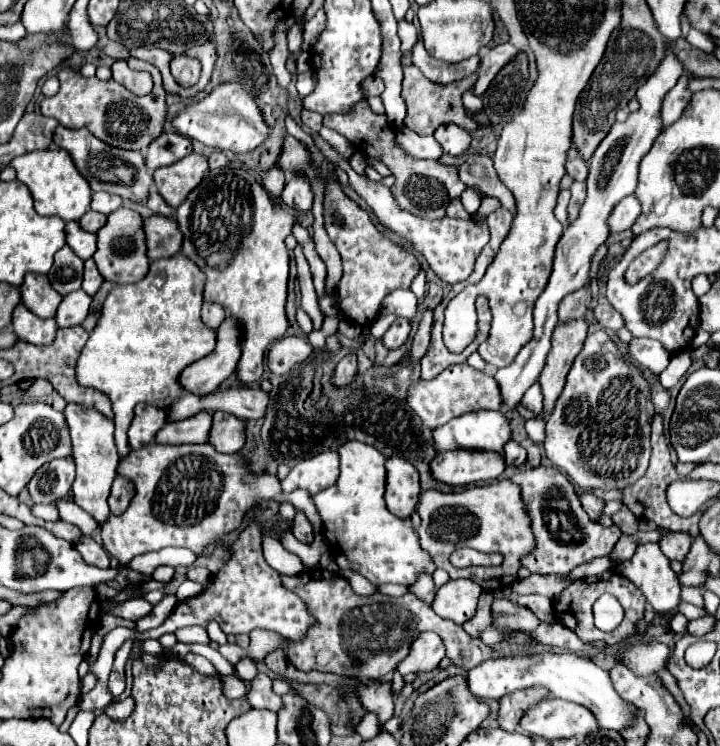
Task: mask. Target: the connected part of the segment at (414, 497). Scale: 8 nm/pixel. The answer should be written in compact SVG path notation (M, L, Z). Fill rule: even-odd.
M389 458L387 464L387 492L385 502L389 512L401 518L411 518L415 506L419 502L419 474L409 460L403 458Z

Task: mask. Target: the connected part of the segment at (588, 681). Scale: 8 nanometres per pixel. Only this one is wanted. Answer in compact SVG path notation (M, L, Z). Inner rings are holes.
M543 652L539 656L505 656L501 660L487 660L467 674L467 682L473 696L481 700L499 700L501 696L515 690L545 686L553 696L589 708L593 716L597 716L597 724L609 730L629 728L639 716L639 710L615 692L609 672L601 670L593 660L573 652Z

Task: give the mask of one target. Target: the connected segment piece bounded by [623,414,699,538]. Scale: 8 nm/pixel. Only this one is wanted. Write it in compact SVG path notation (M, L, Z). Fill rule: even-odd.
M657 414L653 418L653 434L651 434L651 446L653 446L653 456L651 456L651 464L649 464L649 470L647 474L635 482L633 486L625 488L623 490L623 502L629 506L629 510L633 514L637 514L639 518L645 518L645 520L651 520L655 522L659 528L669 528L673 532L687 532L691 538L695 538L699 534L699 528L697 528L697 522L699 522L699 514L693 514L689 518L683 518L683 516L677 516L671 508L669 508L669 502L667 502L667 496L665 496L665 488L677 480L677 472L675 472L675 466L671 462L671 454L669 454L669 448L667 448L667 442L665 442L665 436L663 436L663 416Z

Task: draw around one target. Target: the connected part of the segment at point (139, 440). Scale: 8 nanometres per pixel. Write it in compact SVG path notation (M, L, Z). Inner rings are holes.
M137 404L135 408L135 418L129 428L129 444L131 448L143 448L149 444L155 434L165 426L167 418L161 408L149 406L149 404Z

